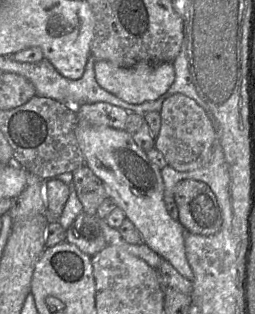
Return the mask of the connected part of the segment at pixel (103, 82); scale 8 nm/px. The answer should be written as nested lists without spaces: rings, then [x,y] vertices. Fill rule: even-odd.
[[[97,60],[94,71],[102,88],[132,104],[158,99],[168,91],[175,78],[173,62],[141,62],[132,67],[119,67]]]

